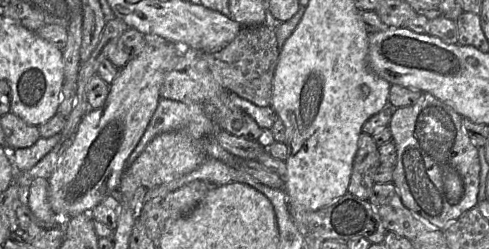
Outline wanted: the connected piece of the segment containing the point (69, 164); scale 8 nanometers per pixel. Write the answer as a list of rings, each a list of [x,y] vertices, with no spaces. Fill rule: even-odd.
[[[146,36],[146,45],[124,67],[109,85],[110,90],[101,108],[90,109],[78,126],[71,146],[59,159],[48,179],[48,197],[57,217],[70,218],[90,213],[106,197],[117,191],[126,169],[126,160],[137,146],[154,114],[160,88],[179,57],[190,47],[173,43],[160,36]]]

